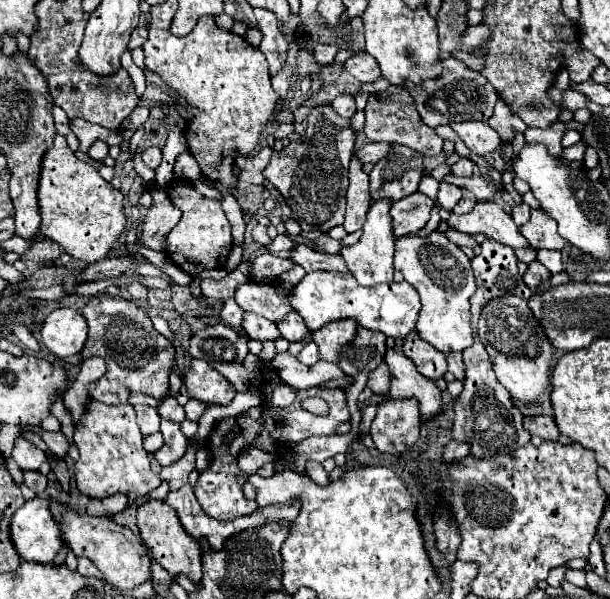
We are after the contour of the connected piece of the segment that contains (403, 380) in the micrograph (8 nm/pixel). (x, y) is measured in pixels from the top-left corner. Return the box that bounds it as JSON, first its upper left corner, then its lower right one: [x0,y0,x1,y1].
[384,349,440,419]

